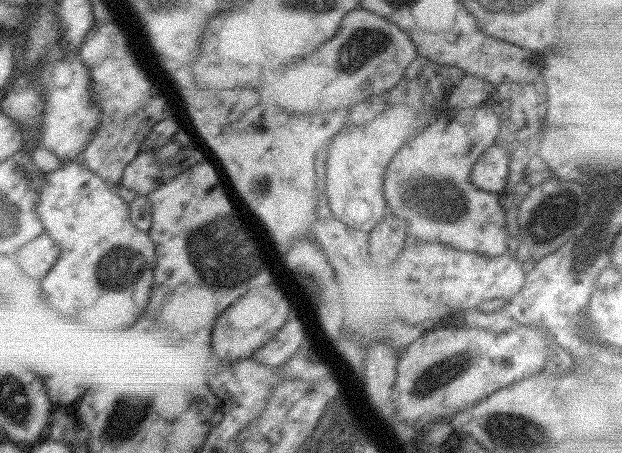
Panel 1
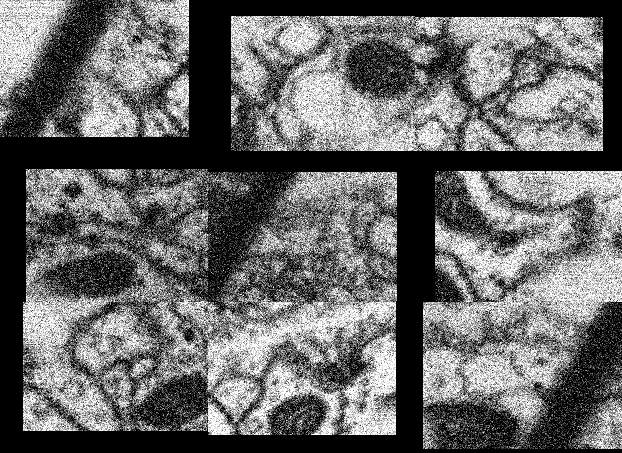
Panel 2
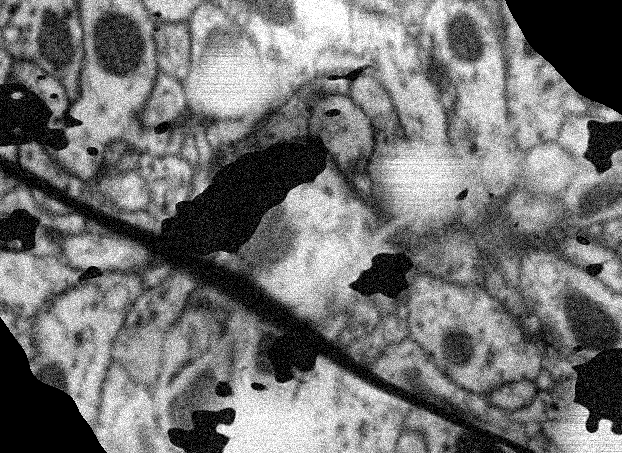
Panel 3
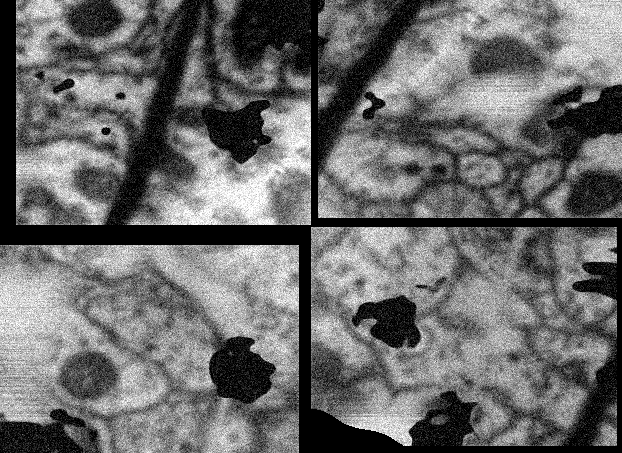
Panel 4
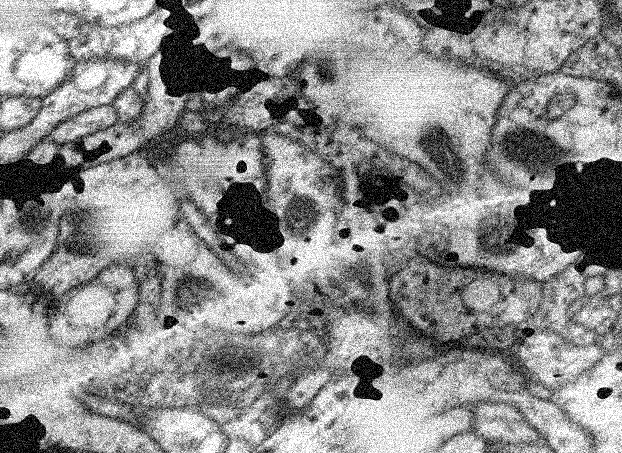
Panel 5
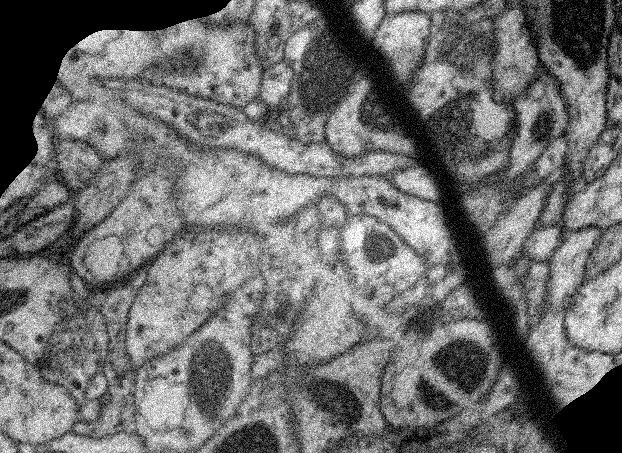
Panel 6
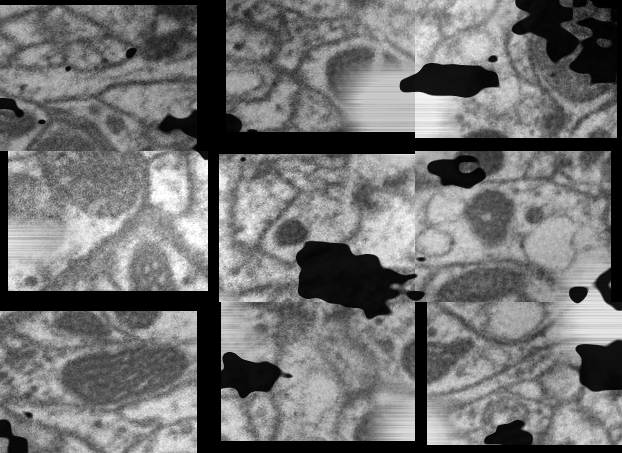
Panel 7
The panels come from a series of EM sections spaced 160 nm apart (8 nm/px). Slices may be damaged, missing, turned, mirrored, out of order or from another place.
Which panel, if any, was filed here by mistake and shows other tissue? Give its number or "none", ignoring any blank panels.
none

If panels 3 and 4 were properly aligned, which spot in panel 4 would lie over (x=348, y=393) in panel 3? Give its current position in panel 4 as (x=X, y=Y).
(x=382, y=262)

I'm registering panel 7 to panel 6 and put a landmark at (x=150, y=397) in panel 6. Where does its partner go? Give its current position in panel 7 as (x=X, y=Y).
(x=512, y=334)

